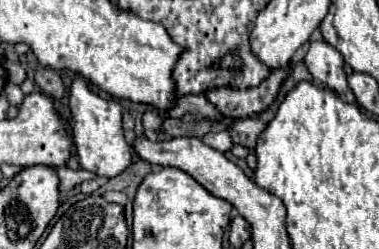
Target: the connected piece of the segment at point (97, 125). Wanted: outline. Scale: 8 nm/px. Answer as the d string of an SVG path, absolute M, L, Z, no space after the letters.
M79 74L69 88L69 104L73 114L73 140L81 168L103 178L115 178L125 172L133 162L133 156L131 146L125 142L121 130L121 106L91 92L87 82Z

